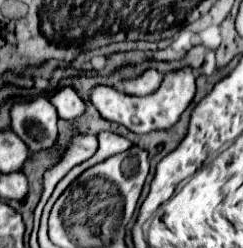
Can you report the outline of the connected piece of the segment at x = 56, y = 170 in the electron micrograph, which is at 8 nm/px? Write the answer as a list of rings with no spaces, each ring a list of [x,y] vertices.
[[[73,134],[69,146],[65,148],[65,152],[61,154],[61,160],[51,166],[45,174],[43,174],[43,190],[41,190],[41,198],[39,200],[45,200],[51,196],[55,184],[79,162],[87,160],[89,156],[93,156],[97,148],[97,138],[93,134]]]

